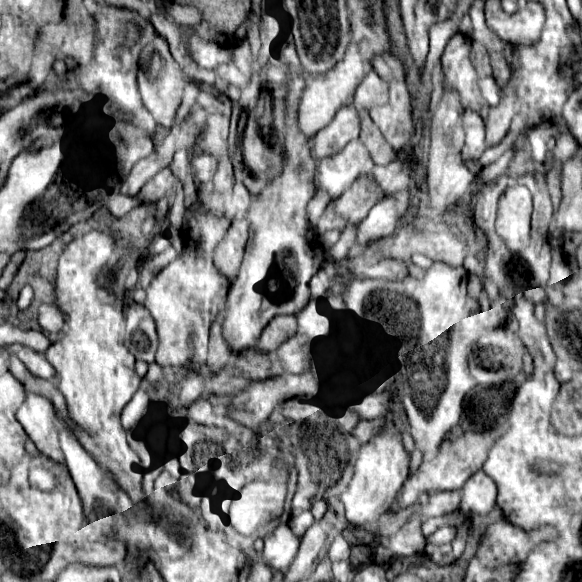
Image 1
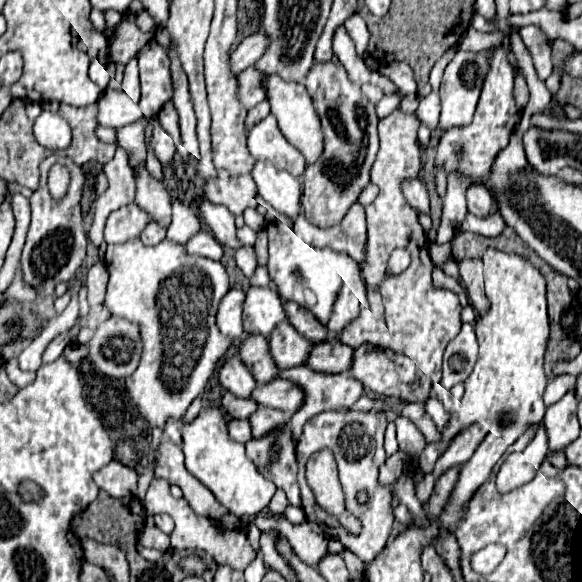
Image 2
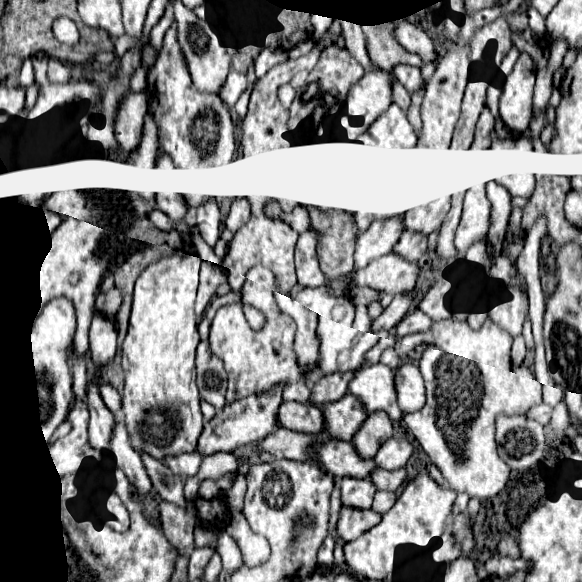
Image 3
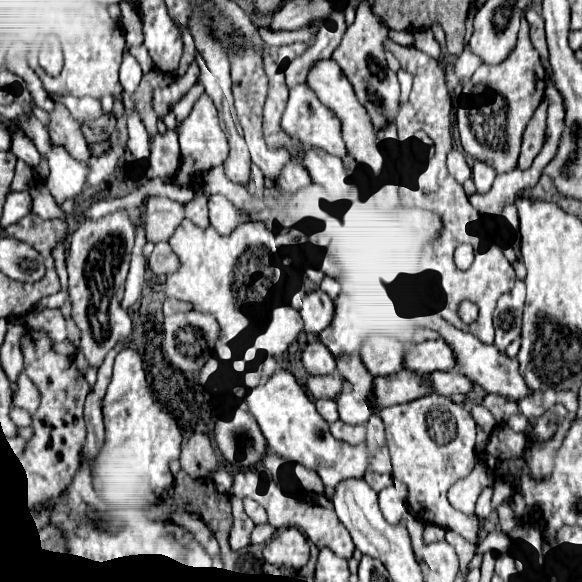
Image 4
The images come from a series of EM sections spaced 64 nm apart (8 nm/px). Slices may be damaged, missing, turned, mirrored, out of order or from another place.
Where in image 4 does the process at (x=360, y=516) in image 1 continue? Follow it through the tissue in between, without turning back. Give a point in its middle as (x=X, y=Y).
(x=287, y=419)

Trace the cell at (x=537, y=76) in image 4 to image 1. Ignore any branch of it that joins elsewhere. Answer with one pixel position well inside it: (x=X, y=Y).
(x=118, y=33)

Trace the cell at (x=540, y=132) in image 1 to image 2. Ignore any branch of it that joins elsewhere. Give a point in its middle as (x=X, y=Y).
(x=51, y=131)

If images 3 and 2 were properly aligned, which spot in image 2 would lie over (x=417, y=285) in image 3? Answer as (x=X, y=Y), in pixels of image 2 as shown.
(x=211, y=206)

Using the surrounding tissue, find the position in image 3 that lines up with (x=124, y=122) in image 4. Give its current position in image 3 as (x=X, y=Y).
(x=555, y=198)

